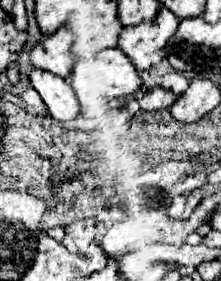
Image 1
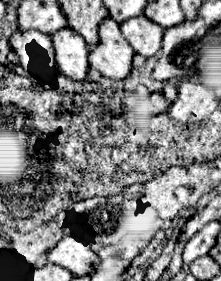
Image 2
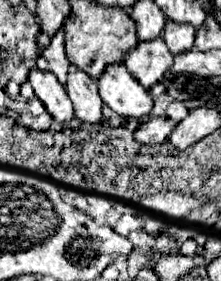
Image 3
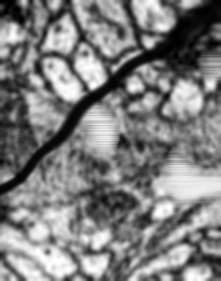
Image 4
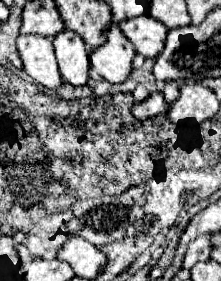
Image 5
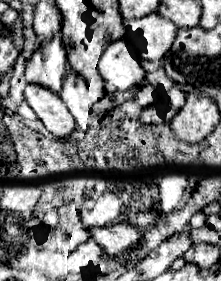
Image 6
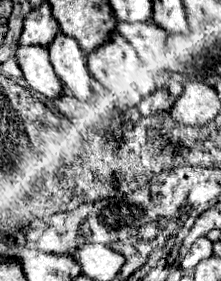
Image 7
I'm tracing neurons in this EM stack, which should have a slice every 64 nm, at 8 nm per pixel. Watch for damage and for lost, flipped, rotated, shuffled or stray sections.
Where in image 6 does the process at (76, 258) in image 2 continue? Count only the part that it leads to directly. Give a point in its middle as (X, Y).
(113, 239)

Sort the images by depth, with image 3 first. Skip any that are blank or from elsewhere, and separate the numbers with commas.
3, 1, 6, 4, 7, 5, 2

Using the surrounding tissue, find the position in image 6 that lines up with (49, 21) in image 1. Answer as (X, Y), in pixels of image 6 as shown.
(49, 35)

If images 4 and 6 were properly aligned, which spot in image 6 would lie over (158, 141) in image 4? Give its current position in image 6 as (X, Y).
(167, 155)

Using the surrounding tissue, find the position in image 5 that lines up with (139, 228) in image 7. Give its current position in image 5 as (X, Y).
(131, 228)

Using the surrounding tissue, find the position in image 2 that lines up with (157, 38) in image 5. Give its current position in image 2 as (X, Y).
(156, 40)

